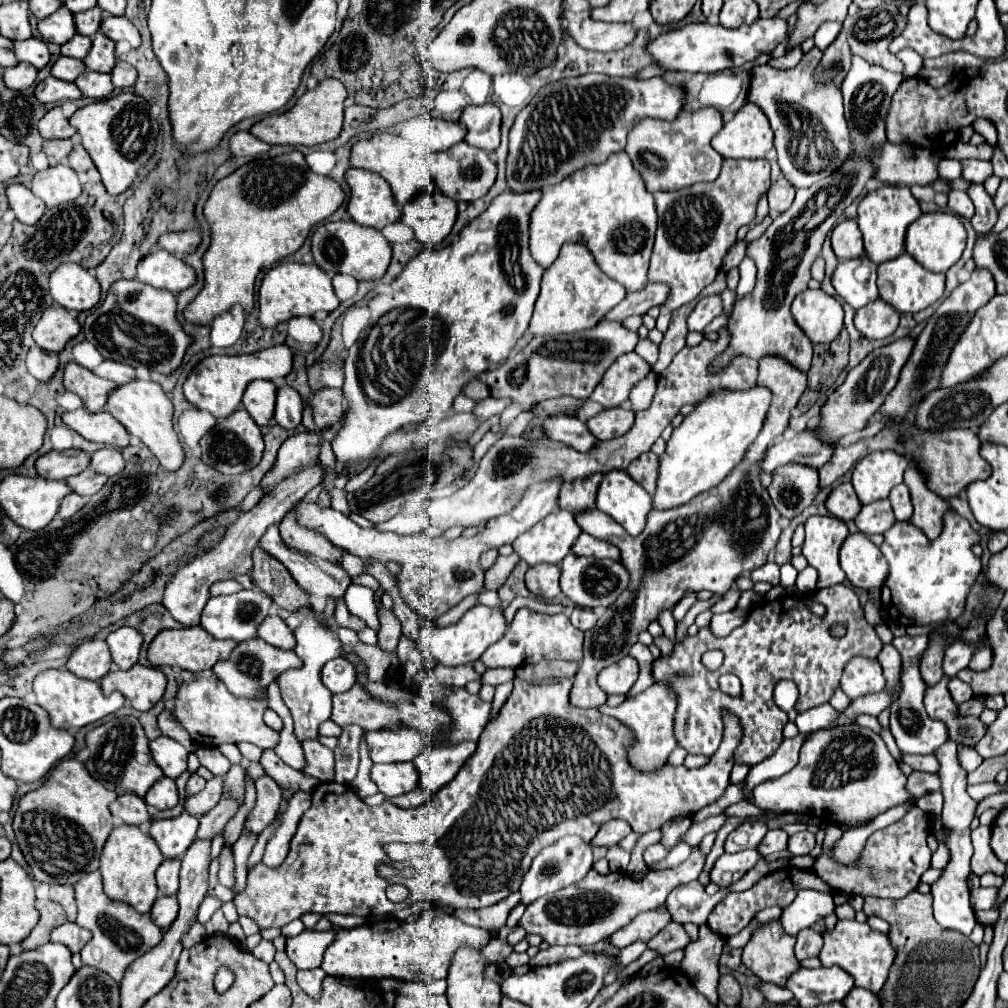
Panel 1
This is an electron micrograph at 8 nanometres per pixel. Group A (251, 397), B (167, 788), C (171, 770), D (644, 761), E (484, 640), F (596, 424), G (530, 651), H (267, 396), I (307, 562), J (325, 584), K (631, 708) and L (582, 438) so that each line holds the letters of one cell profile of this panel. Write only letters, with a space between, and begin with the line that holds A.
A H
B
C
D K
E
F
G
I J
L

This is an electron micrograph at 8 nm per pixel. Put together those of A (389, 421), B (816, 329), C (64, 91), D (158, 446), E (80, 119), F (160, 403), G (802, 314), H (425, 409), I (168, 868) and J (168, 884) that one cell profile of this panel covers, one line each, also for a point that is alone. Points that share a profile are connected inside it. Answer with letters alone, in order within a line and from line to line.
A H
B G
C
D F
E
I J

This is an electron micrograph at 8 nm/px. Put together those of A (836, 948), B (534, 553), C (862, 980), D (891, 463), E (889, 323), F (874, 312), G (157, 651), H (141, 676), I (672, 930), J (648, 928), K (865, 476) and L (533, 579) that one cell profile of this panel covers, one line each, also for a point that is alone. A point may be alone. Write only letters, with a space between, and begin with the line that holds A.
A C
B
D K
E F
G
H
I
J
L

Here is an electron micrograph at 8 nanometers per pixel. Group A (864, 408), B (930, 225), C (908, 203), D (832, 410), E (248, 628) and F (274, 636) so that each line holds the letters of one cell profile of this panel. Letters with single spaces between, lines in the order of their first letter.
A D
B
C
E
F

